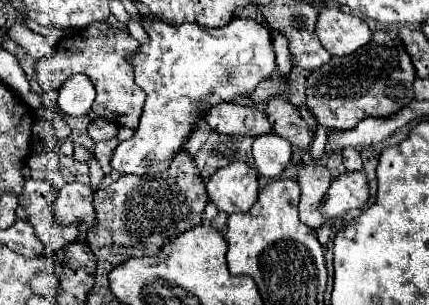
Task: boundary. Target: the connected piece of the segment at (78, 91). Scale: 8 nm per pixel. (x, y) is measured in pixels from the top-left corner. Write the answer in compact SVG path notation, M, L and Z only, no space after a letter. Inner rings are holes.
M73 74L59 88L59 110L65 116L83 116L91 110L95 98L95 88L85 74Z

